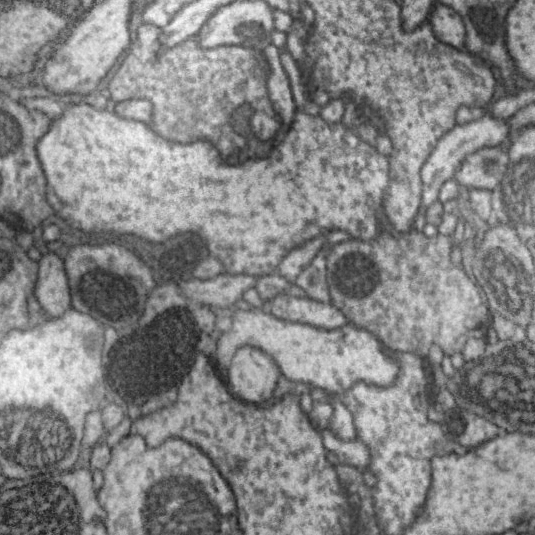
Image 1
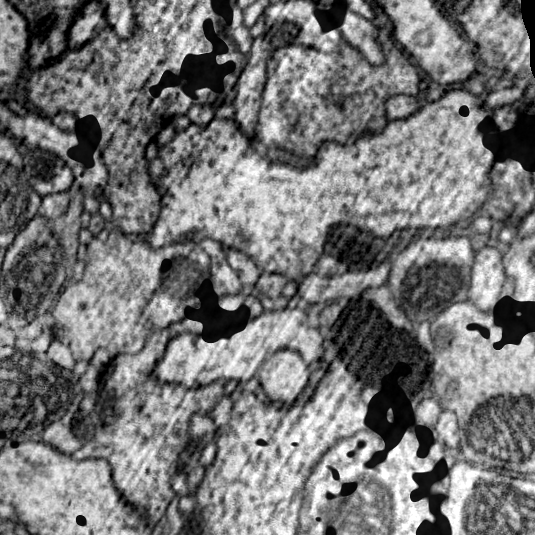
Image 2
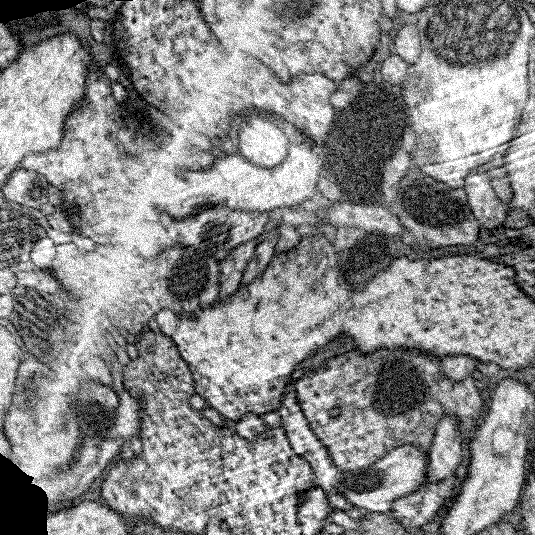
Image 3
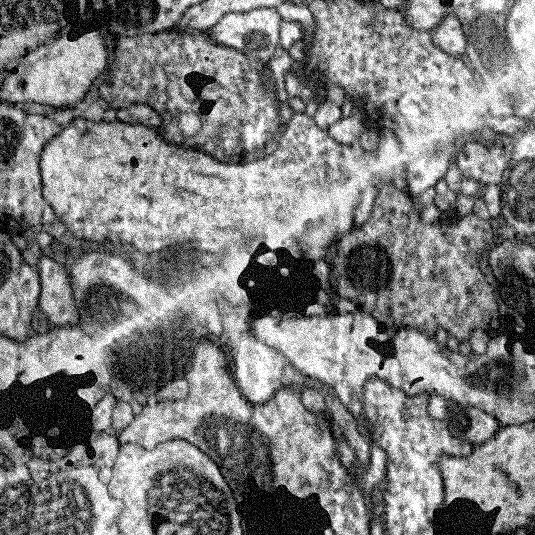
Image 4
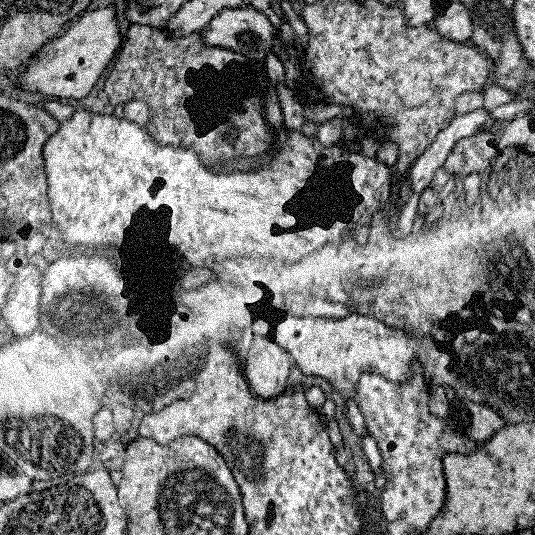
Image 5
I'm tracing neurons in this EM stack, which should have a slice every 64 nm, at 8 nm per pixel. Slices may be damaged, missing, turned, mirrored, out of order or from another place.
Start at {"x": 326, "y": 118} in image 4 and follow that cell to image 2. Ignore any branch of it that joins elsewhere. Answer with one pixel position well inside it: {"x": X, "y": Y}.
{"x": 200, "y": 115}

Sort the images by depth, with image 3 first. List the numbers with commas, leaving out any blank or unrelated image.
3, 2, 1, 5, 4

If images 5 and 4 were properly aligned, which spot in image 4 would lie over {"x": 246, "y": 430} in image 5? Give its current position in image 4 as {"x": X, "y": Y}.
{"x": 240, "y": 433}

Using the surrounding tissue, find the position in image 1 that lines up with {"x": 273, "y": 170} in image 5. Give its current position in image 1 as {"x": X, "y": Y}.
{"x": 284, "y": 148}

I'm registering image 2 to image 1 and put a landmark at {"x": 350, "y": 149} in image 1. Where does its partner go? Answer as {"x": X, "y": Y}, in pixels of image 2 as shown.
{"x": 181, "y": 151}

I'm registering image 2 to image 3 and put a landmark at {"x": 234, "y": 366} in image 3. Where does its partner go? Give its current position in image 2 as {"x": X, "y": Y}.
{"x": 211, "y": 180}

